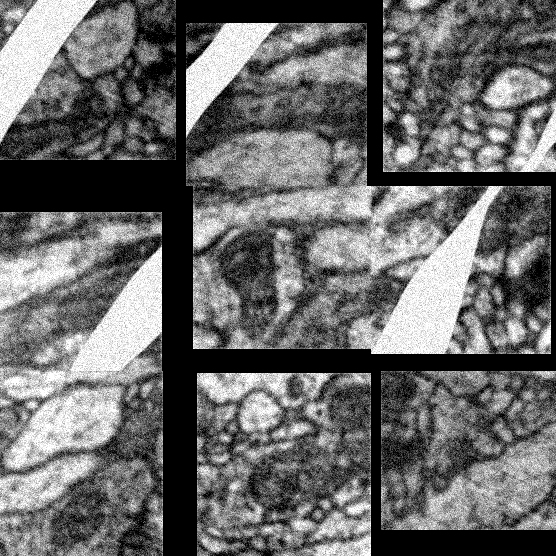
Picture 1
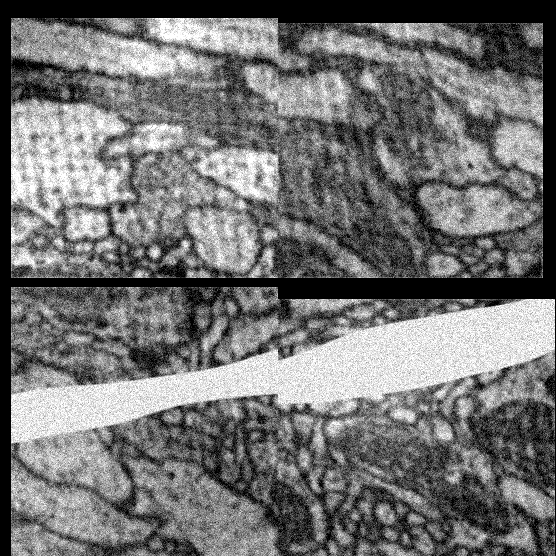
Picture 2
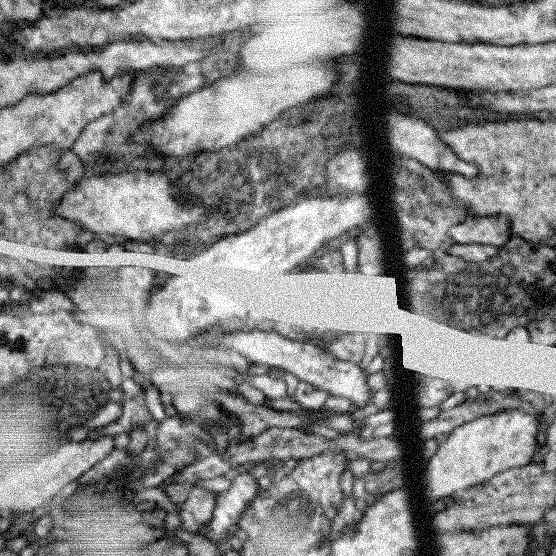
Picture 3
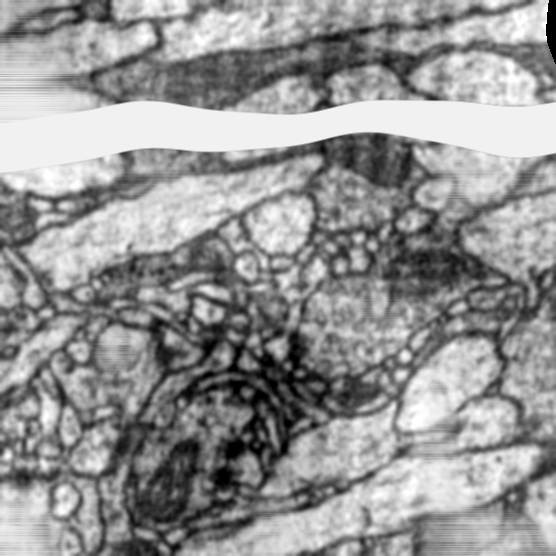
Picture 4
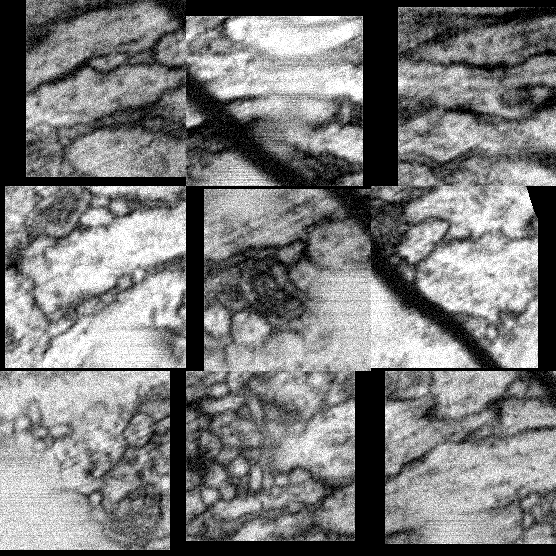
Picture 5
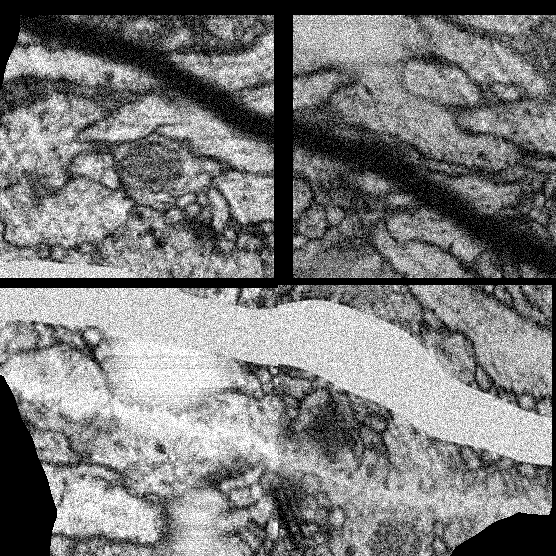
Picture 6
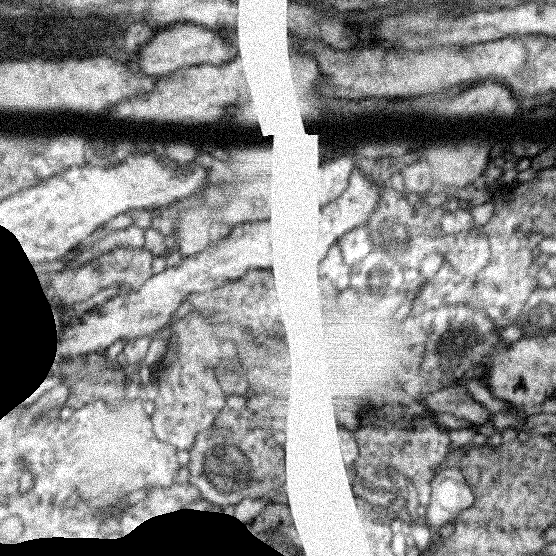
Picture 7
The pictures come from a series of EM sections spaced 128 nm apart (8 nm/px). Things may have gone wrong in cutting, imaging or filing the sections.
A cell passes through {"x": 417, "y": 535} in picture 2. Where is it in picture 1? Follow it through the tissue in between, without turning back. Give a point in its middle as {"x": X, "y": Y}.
{"x": 496, "y": 336}

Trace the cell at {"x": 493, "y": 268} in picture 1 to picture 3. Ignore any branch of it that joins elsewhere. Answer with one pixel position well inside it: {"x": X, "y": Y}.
{"x": 95, "y": 500}

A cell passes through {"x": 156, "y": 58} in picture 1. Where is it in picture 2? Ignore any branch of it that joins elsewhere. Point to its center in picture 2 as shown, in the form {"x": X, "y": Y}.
{"x": 173, "y": 259}

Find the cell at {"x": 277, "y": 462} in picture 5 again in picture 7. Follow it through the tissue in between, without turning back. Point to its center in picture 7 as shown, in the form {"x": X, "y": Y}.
{"x": 540, "y": 375}

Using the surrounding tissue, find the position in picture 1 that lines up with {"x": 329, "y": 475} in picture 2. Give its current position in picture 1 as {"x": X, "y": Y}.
{"x": 410, "y": 431}

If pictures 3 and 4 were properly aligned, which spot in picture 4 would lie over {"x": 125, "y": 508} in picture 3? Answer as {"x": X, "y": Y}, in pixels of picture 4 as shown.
{"x": 29, "y": 439}

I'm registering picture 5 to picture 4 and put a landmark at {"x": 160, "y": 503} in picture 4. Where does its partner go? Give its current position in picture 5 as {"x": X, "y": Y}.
{"x": 131, "y": 511}

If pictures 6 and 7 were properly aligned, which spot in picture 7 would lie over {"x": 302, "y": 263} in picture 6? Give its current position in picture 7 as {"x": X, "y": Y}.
{"x": 412, "y": 229}

